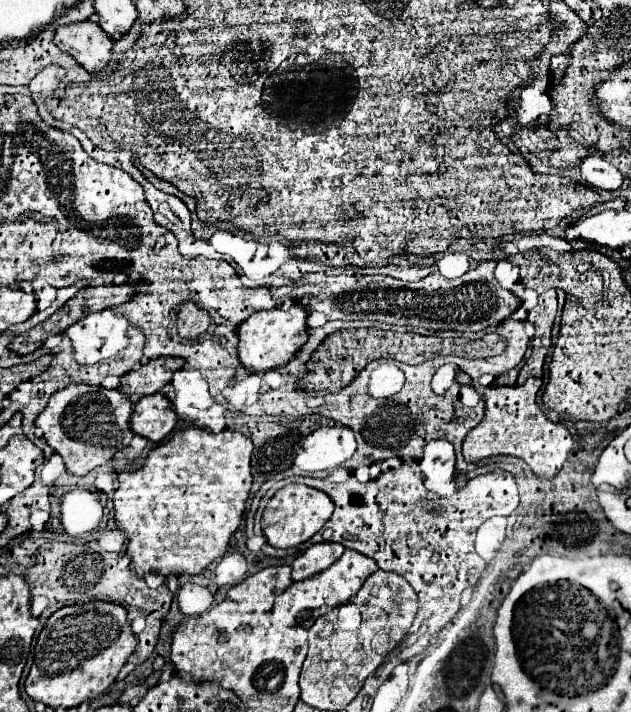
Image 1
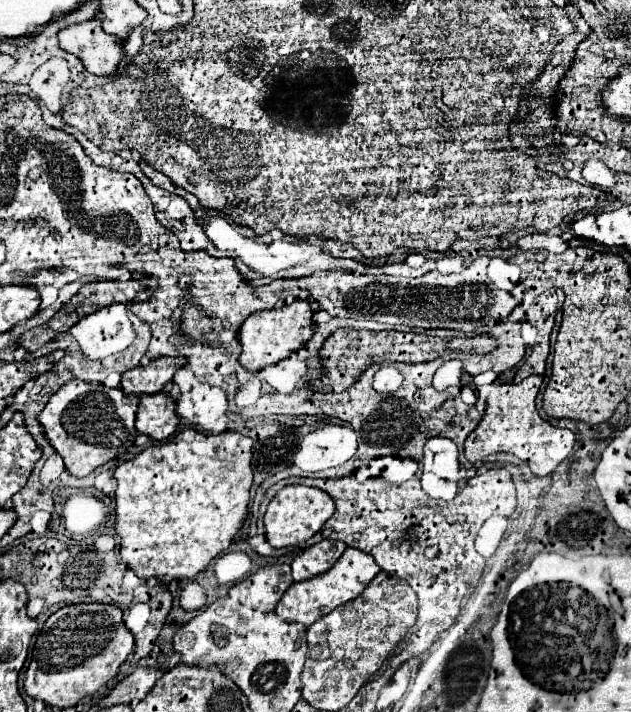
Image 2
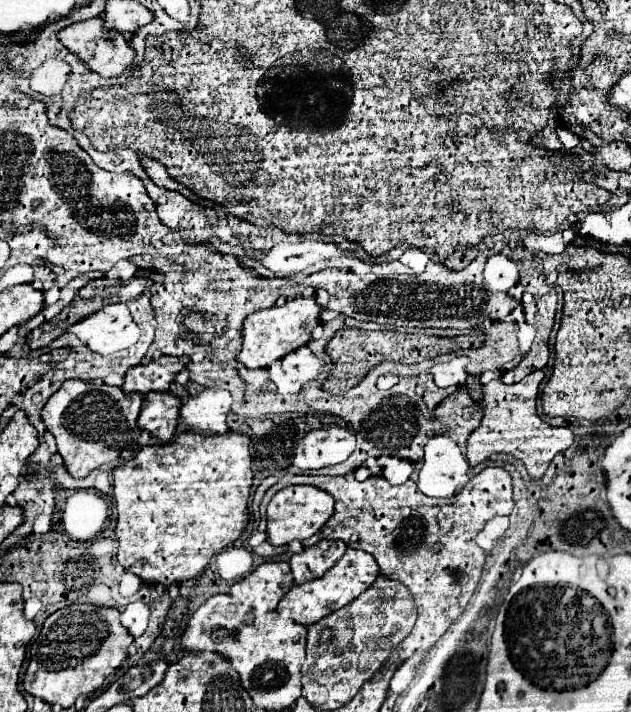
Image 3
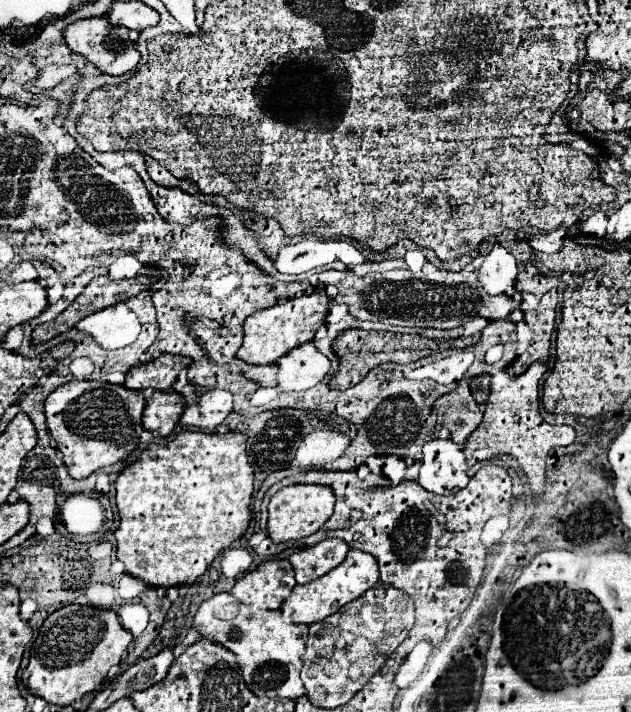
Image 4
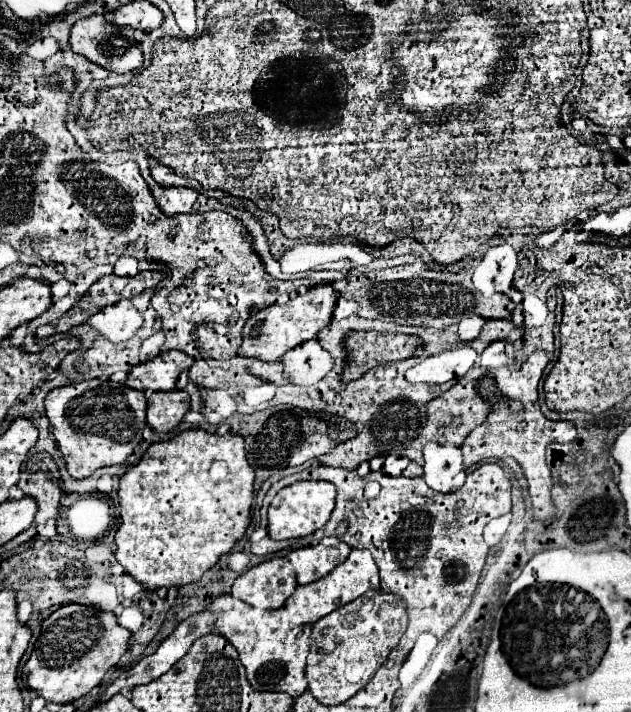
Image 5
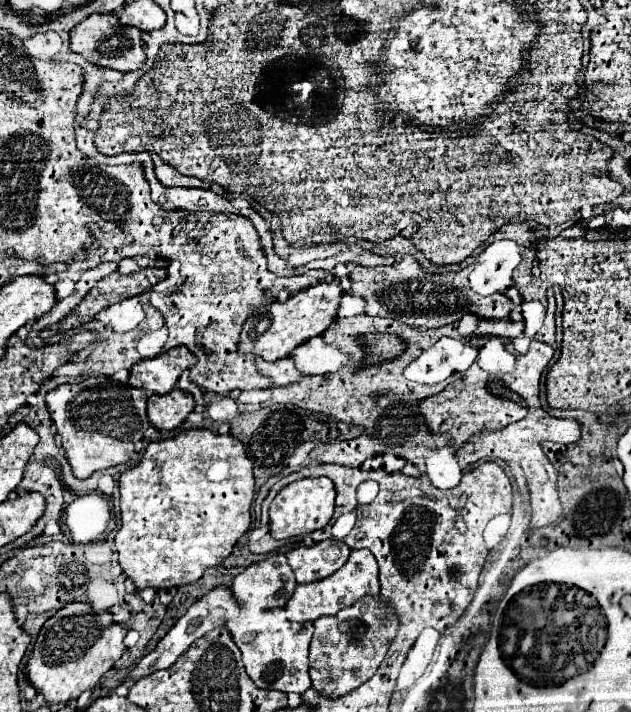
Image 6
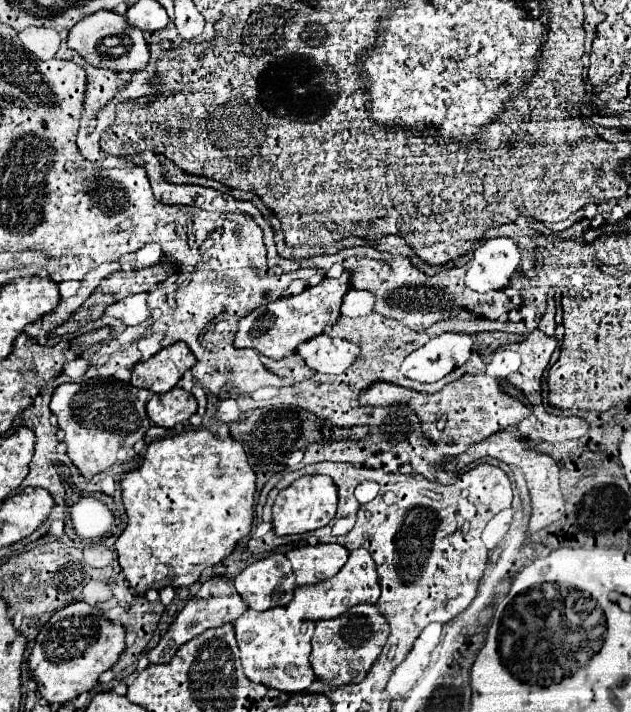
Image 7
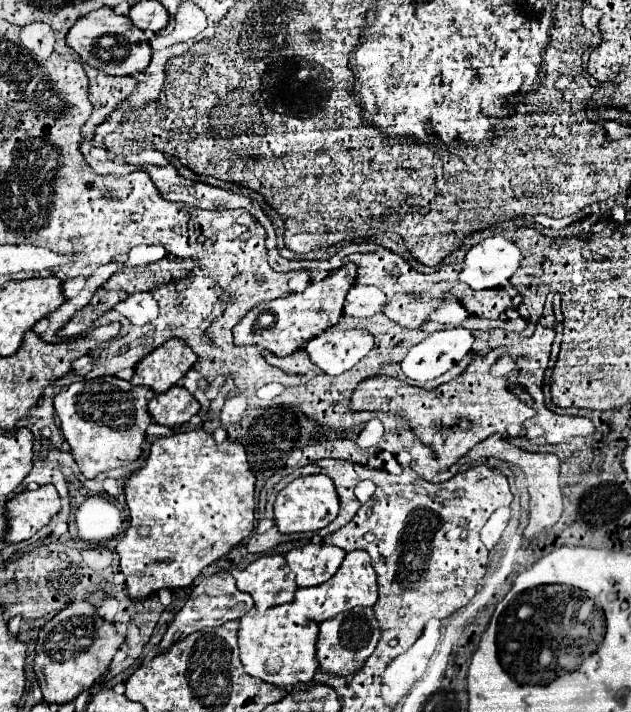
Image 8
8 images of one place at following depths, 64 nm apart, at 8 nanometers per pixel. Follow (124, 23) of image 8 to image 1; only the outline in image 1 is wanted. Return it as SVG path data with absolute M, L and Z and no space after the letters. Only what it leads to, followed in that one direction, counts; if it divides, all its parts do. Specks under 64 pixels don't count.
M90 20L60 26L56 30L54 42L62 48L62 52L74 56L74 60L88 72L100 72L108 68L112 60L114 40Z

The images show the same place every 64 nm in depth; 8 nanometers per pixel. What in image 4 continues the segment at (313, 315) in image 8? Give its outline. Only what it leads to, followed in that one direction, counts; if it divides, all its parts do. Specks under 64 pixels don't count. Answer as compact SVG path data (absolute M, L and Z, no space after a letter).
M316 290L312 294L304 294L300 298L290 298L286 304L276 304L272 308L264 308L244 322L244 344L238 350L238 358L250 364L272 364L292 348L310 342L320 326L324 326L330 308L330 298L326 290Z

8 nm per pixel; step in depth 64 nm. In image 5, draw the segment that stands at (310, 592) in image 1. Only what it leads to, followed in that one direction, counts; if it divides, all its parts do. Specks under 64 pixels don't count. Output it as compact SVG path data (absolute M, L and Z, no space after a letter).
M352 550L346 562L338 564L328 576L306 586L298 586L296 592L286 600L284 610L288 612L294 624L314 624L322 616L328 616L344 604L360 598L368 590L378 590L378 566L368 550Z

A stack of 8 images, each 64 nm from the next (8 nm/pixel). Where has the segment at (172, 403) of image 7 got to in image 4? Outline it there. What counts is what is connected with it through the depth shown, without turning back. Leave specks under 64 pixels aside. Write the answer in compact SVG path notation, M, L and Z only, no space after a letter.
M154 392L146 400L146 410L142 416L142 424L150 432L158 432L160 436L168 436L178 424L182 412L186 408L186 398L178 392Z

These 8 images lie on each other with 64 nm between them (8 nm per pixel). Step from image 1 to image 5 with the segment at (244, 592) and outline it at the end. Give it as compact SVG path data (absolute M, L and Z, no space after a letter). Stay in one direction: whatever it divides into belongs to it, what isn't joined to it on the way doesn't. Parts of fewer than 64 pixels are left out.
M270 558L242 572L232 586L232 596L256 608L282 608L296 590L296 576L286 558Z

